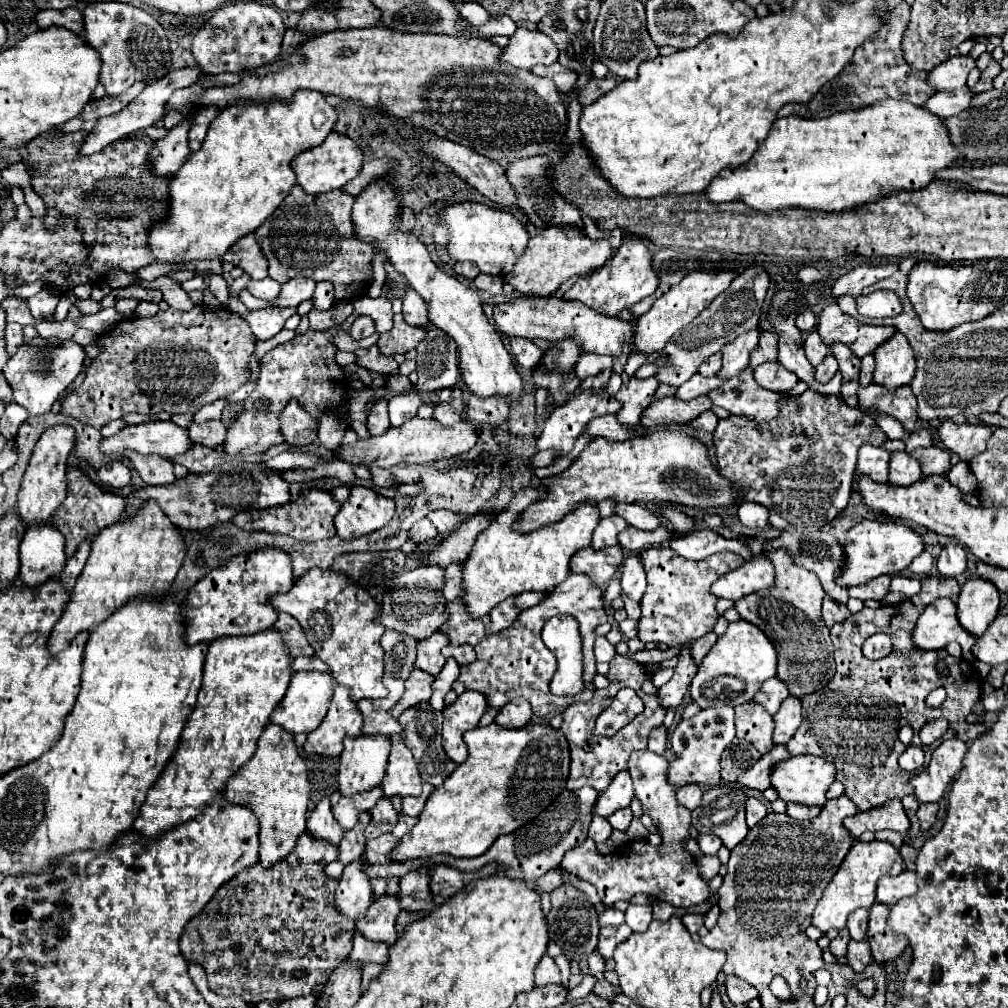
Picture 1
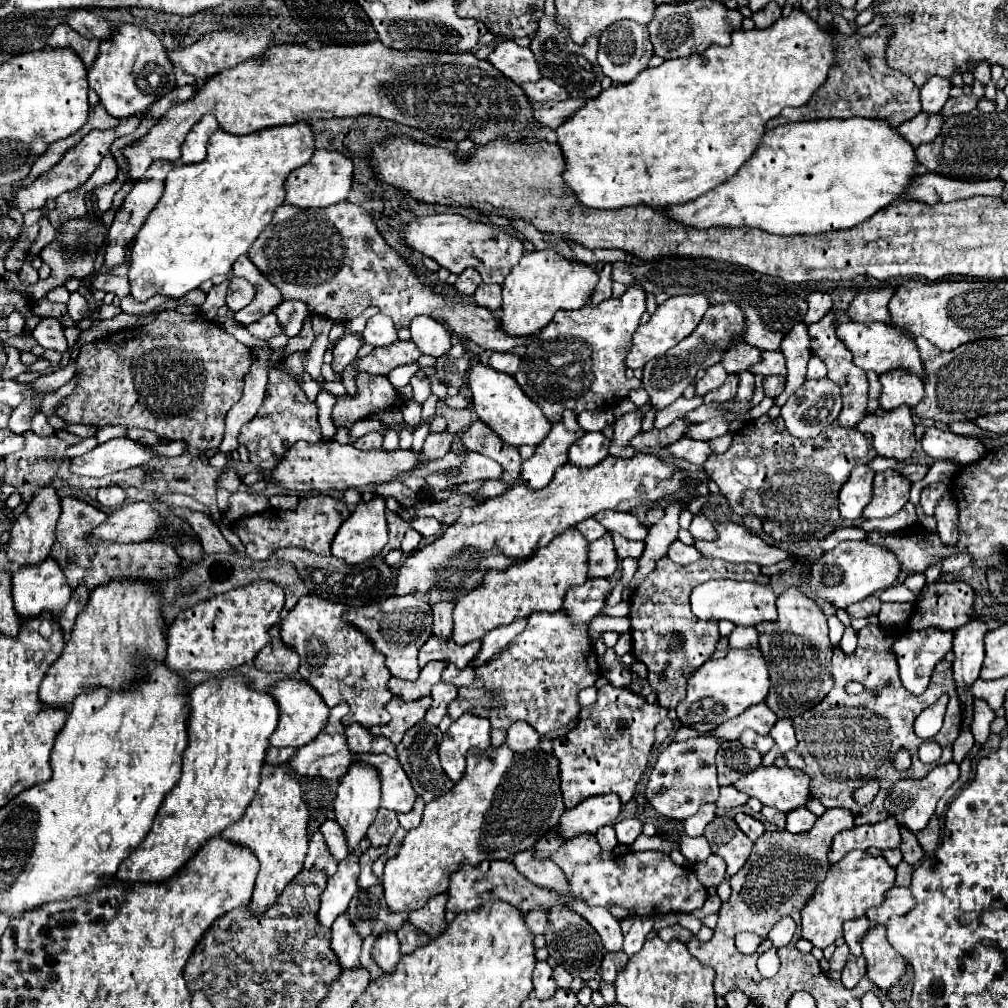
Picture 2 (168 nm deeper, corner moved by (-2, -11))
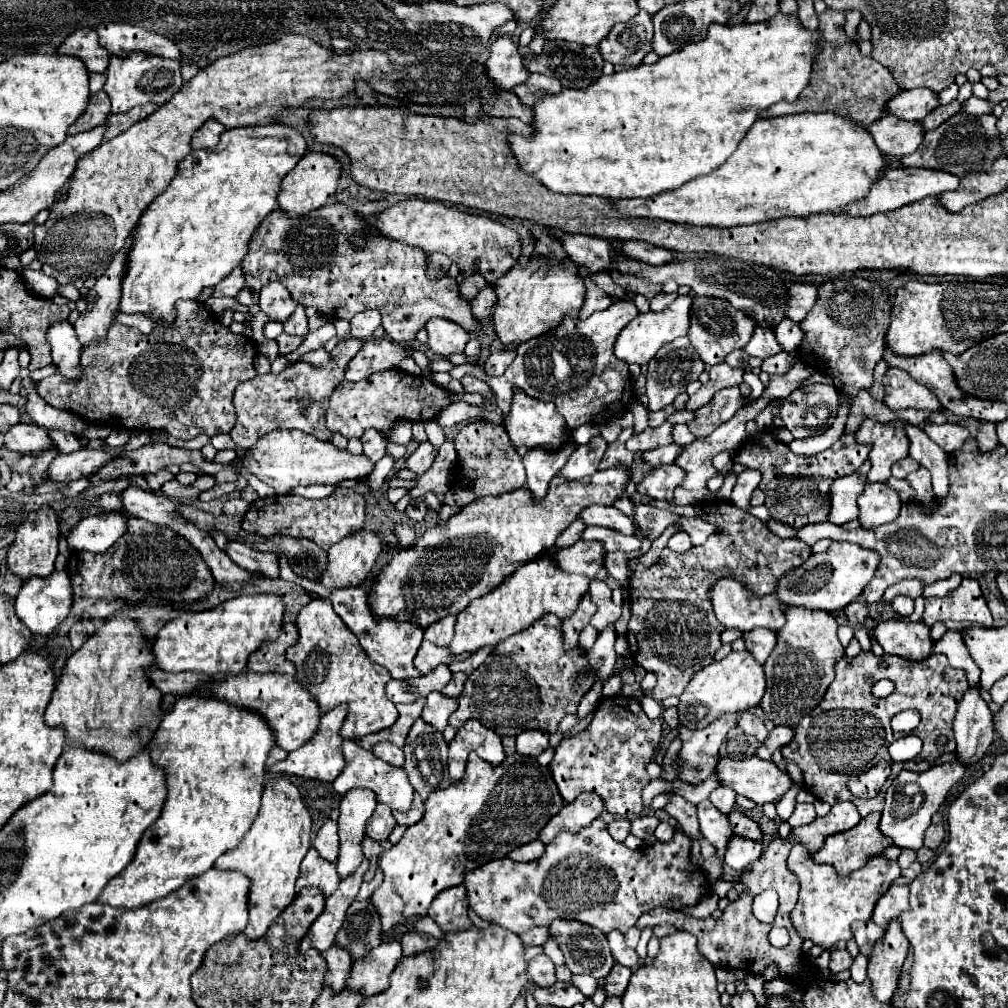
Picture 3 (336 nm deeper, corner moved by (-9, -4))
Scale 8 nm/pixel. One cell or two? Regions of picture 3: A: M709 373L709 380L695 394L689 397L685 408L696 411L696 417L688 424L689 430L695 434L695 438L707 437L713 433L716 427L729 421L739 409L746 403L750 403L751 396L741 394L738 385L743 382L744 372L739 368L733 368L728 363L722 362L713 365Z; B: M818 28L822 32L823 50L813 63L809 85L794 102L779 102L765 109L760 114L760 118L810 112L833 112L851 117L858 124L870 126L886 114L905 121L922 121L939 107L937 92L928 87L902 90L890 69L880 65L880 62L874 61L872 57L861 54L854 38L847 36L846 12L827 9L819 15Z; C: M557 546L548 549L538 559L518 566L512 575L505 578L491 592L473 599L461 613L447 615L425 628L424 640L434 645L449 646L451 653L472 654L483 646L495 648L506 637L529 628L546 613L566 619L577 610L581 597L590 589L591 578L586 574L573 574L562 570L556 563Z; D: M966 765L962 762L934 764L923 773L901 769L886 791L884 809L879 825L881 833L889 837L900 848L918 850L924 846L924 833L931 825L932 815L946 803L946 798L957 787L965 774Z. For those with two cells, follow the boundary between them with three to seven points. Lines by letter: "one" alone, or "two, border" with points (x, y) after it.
A: two, border (737, 385), (734, 384), (721, 388), (707, 402), (695, 410)
B: two, border (902, 91), (887, 104), (888, 113)
C: two, border (456, 616), (453, 635), (449, 645)
D: one

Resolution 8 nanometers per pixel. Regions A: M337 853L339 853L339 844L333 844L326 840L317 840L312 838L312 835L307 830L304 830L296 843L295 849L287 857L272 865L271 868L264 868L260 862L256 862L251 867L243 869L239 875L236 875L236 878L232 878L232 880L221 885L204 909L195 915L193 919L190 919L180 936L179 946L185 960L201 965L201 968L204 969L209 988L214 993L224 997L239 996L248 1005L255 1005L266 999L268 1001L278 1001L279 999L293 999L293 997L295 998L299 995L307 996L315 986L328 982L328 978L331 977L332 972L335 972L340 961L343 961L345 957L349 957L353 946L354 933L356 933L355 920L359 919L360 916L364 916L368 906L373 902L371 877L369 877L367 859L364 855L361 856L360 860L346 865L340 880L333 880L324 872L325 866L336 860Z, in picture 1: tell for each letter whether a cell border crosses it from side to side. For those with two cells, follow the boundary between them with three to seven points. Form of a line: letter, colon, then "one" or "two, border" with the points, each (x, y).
A: two, border (339, 880), (335, 890), (335, 905), (340, 912), (354, 920)

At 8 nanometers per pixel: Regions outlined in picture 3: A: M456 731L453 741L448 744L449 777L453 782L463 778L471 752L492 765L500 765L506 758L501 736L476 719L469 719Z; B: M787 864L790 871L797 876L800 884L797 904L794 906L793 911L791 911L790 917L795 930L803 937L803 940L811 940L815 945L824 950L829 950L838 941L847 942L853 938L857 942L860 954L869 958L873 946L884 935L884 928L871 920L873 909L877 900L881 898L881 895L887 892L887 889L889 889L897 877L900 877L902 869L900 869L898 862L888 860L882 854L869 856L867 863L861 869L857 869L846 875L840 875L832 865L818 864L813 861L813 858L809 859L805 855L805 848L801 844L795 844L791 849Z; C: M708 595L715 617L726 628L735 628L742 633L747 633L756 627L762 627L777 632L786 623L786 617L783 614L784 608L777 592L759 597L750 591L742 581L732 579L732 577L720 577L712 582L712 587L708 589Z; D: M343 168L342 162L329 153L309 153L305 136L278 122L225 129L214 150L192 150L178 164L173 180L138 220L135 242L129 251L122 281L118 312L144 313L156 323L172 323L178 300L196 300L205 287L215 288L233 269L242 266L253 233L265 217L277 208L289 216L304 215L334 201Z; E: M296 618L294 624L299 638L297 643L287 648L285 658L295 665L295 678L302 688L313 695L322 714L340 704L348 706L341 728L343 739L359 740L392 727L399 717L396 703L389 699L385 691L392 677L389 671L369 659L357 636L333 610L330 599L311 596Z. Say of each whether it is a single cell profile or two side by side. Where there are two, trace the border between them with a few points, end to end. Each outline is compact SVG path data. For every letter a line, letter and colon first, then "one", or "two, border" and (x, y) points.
A: one
B: two, border (870, 919), (855, 920), (849, 926), (852, 937)
C: one
D: two, border (307, 151), (280, 181), (280, 188), (276, 197), (278, 207)
E: one

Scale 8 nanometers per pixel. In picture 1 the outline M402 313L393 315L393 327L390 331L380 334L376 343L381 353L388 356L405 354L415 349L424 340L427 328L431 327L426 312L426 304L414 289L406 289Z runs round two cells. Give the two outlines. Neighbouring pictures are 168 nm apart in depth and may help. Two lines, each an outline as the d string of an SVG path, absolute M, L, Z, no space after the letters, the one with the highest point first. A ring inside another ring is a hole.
M406 289L404 297L401 300L403 301L401 315L408 325L420 328L431 327L426 312L426 304L424 304L424 300L414 289Z
M394 314L392 329L381 333L376 345L384 355L405 354L424 340L426 332L427 328L408 325L401 314Z

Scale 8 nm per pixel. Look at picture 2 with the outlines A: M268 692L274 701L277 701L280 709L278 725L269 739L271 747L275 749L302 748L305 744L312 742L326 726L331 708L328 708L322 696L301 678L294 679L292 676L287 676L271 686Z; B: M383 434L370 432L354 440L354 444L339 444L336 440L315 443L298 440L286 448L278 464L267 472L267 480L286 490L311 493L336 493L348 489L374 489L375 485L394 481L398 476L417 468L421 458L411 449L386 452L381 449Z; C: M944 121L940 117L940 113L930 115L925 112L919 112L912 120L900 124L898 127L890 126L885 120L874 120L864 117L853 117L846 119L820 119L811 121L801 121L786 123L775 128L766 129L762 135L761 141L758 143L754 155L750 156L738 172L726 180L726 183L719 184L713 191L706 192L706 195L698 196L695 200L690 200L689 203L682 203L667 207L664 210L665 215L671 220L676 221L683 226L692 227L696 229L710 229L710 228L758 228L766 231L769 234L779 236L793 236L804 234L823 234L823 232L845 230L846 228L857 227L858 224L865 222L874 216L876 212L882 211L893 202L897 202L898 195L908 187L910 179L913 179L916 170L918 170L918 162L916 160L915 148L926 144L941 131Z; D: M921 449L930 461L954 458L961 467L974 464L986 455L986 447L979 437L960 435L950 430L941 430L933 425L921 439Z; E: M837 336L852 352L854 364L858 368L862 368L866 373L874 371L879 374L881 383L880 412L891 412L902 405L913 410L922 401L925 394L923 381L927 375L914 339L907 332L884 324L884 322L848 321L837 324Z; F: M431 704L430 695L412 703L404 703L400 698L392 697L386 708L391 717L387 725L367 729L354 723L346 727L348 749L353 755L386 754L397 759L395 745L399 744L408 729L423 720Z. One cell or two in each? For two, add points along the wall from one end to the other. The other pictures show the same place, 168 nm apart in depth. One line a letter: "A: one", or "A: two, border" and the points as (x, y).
A: one
B: two, border (351, 445), (362, 450), (380, 449)
C: two, border (895, 127), (897, 132), (914, 149)
D: one
E: two, border (879, 375), (897, 369), (917, 375), (923, 380)
F: two, border (368, 730), (375, 735), (384, 736), (394, 745)

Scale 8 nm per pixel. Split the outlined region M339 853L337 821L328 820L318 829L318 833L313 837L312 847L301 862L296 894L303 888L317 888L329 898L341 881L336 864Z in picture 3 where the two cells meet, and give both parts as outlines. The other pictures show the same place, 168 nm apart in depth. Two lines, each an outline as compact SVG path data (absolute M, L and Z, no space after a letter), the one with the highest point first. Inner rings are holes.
M328 820L313 837L312 846L326 861L337 862L340 853L340 840L337 821Z
M312 846L301 862L296 894L303 888L317 888L321 889L326 898L329 898L339 886L340 881L336 862L326 861L317 852L315 846Z

